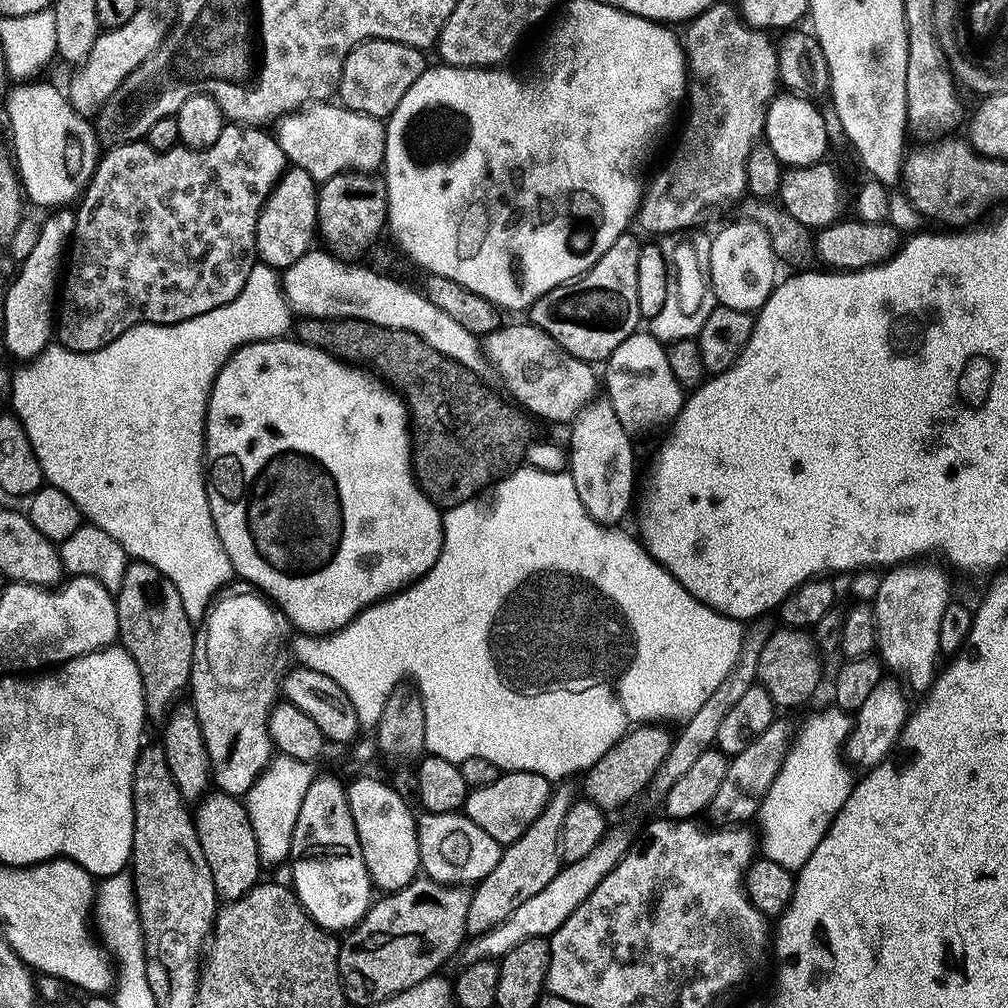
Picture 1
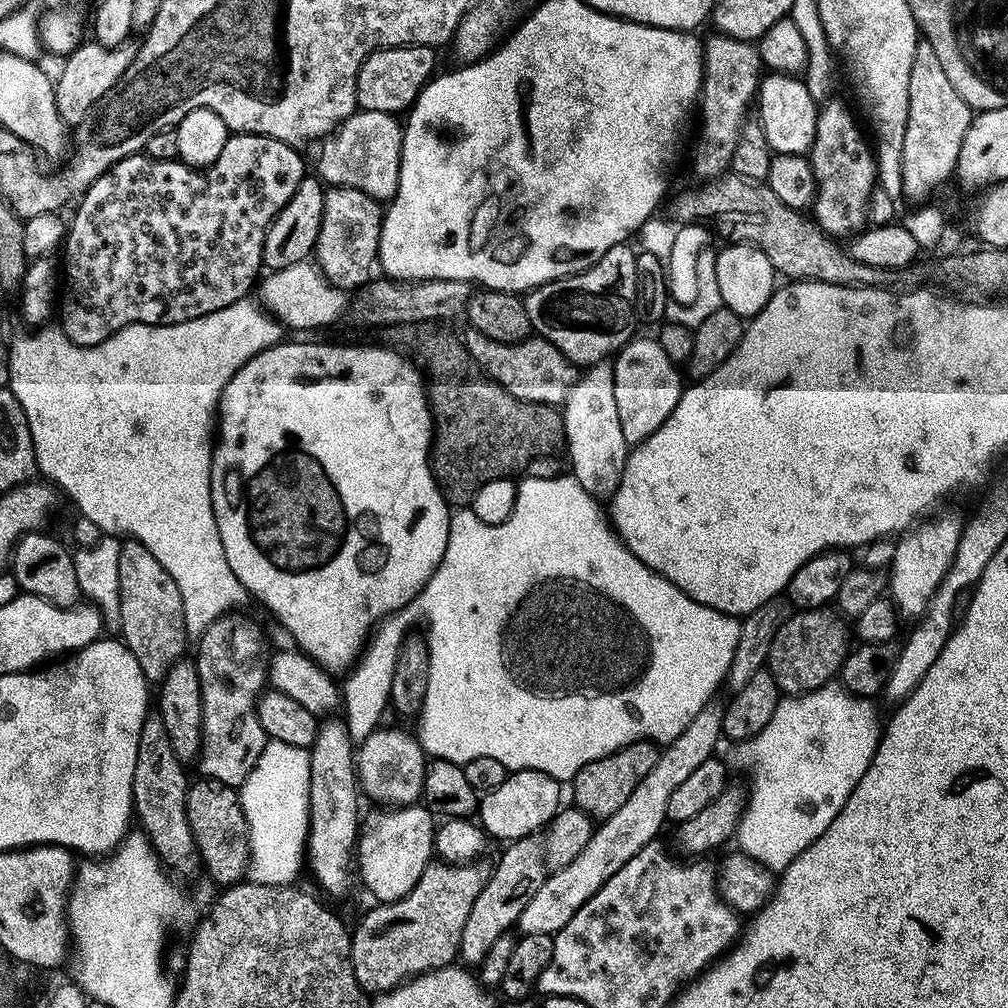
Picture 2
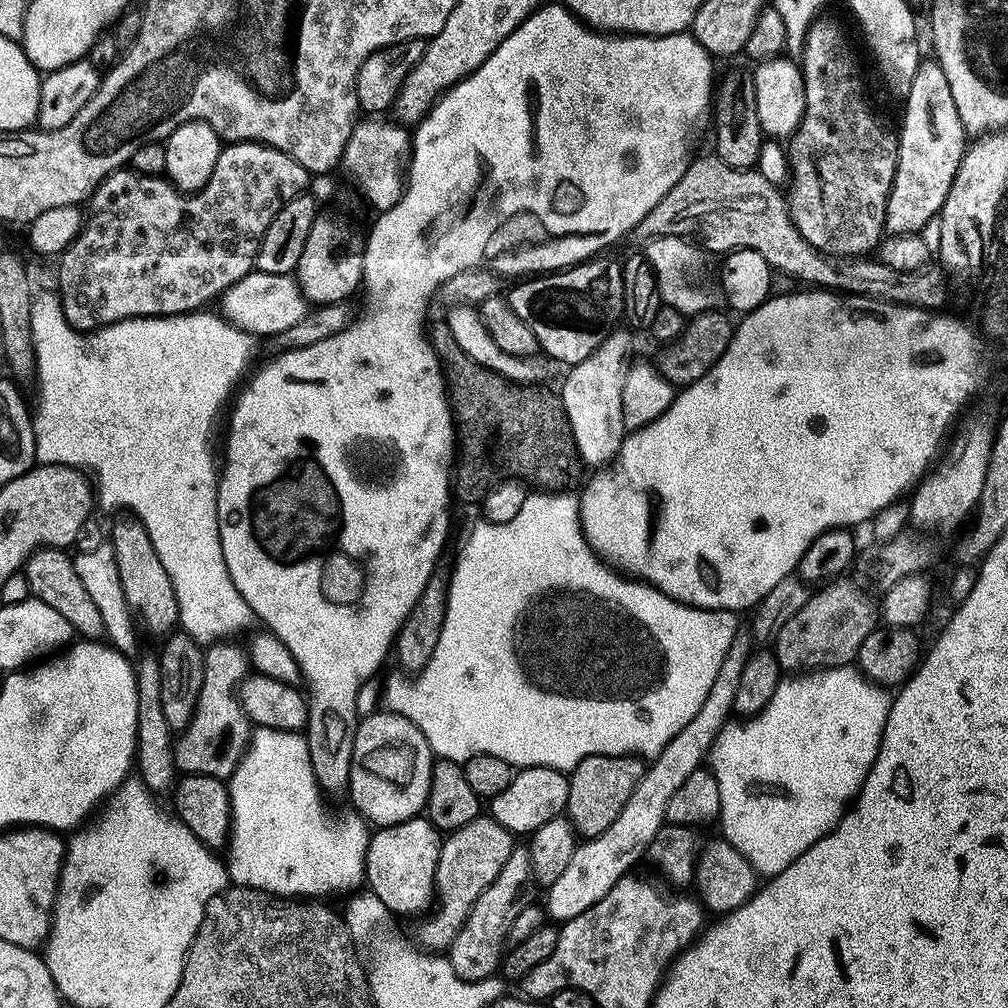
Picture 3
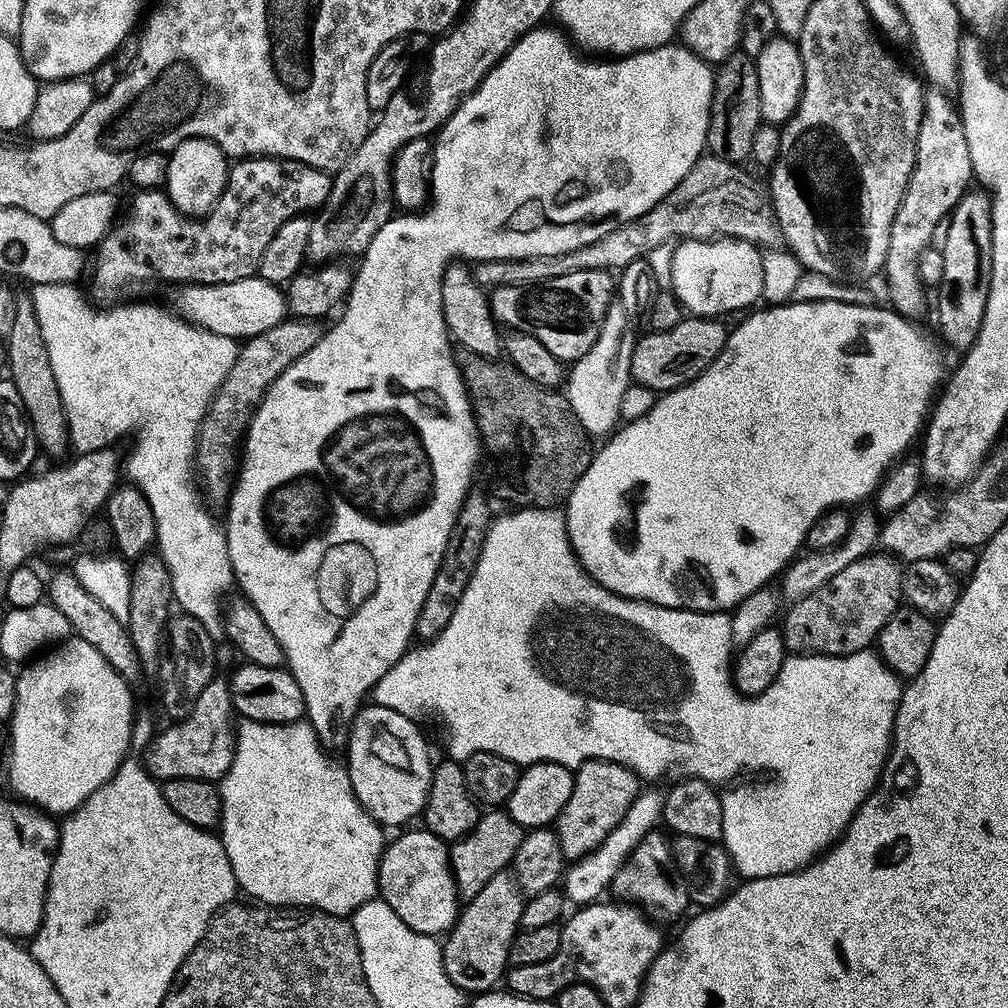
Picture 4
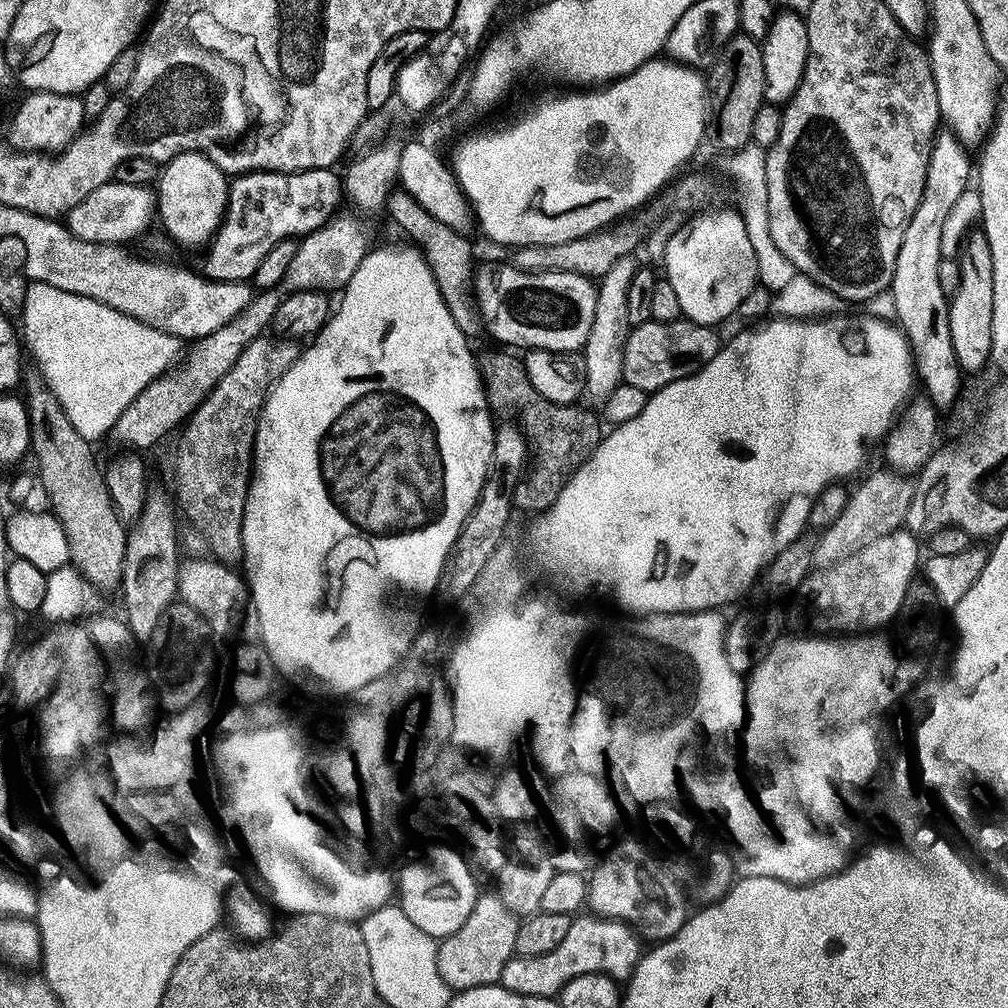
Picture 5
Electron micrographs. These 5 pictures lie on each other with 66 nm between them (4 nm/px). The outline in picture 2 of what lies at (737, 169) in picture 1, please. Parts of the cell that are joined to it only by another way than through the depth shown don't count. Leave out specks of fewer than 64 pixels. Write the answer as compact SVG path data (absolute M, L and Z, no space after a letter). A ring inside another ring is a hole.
M712 34L702 44L704 50L704 80L700 84L698 112L700 108L700 141L696 144L696 172L700 178L715 178L729 171L734 146L742 135L742 129L749 119L748 107L753 107L757 99L762 79L762 63L755 43L746 40L735 40L723 34Z

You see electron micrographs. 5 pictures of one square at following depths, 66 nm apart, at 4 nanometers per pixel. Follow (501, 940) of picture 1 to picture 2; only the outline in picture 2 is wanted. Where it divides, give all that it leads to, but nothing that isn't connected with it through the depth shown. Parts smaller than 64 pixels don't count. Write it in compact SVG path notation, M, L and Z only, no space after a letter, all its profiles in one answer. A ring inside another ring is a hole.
M706 703L702 710L698 710L698 714L694 714L690 726L686 726L686 730L678 734L678 738L668 741L658 762L654 762L654 770L650 770L650 774L646 774L646 778L642 778L642 782L634 786L634 794L626 798L626 803L593 831L590 842L586 842L586 850L582 850L582 854L578 854L578 858L574 858L570 866L545 875L542 886L538 886L538 894L534 894L526 910L522 910L518 921L521 933L552 936L560 932L562 926L566 926L566 922L574 918L580 907L594 898L600 887L614 874L618 874L618 870L622 870L622 866L626 866L630 858L638 854L638 850L661 835L660 827L668 820L670 794L674 794L674 790L678 790L682 781L690 778L690 774L694 774L694 770L698 770L702 762L713 759L715 752L712 751L715 750L716 743L722 740L723 714L724 708L720 704Z

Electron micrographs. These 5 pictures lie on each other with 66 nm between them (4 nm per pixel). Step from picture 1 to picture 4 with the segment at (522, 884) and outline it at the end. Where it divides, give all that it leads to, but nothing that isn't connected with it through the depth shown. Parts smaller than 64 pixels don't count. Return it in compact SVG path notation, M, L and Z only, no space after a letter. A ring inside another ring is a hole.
M511 871L499 872L478 894L471 897L461 907L455 924L452 925L443 941L444 969L465 994L479 994L491 992L496 984L505 979L506 969L509 967L508 955L510 954L510 942L514 942L517 932L520 931L520 919L524 909L525 893L520 891L520 885L516 883L516 877Z

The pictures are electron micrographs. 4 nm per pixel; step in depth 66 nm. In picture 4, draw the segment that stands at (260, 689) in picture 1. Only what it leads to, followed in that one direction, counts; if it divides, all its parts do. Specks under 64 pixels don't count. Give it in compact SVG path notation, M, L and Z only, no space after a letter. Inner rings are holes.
M214 678L198 694L194 710L185 720L169 723L165 732L157 731L143 753L144 767L157 781L174 778L198 778L218 782L230 770L230 762L236 749L236 724L228 680Z

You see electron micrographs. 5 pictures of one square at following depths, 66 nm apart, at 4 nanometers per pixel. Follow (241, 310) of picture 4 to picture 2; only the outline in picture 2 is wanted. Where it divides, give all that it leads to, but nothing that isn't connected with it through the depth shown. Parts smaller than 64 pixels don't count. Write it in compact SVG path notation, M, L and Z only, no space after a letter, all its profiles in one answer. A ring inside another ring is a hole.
M308 260L298 262L294 266L277 268L269 271L267 275L268 277L261 284L259 281L258 300L285 329L322 328L339 316L341 318L349 305L349 297L345 289L335 288L319 267Z

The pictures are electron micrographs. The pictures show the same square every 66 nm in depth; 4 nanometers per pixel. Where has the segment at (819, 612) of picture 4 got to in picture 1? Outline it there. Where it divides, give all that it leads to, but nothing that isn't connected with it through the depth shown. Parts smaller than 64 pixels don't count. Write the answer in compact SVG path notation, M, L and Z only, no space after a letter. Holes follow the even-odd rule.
M777 627L766 646L762 646L762 654L758 654L758 684L765 688L777 709L796 708L806 703L820 684L820 657L811 631Z

